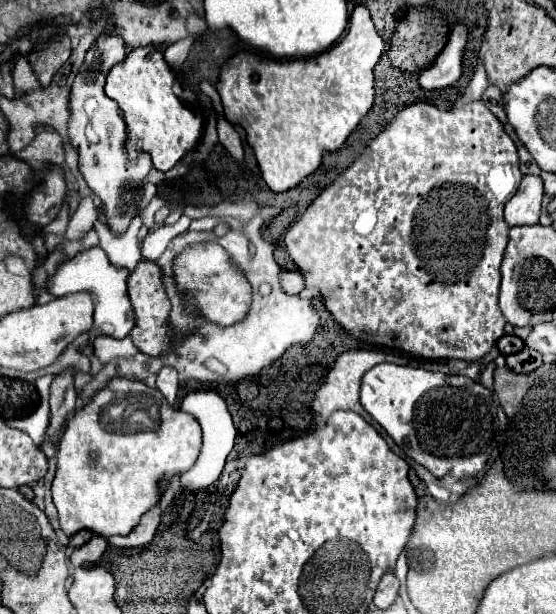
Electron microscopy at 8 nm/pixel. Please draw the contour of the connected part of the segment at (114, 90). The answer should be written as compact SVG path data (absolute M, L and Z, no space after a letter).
M153 46L131 50L121 64L111 68L105 94L113 98L123 112L127 124L125 150L131 154L131 158L137 158L139 152L147 152L153 166L159 172L167 172L203 140L205 122L197 118L193 106L173 94L171 88L175 77L169 64L165 60L161 62L161 58L163 52L155 50Z

